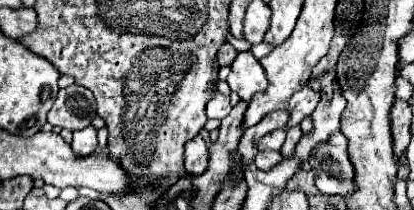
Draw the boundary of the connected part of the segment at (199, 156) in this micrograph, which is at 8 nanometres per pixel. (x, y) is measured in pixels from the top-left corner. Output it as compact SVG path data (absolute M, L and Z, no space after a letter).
M193 137L191 141L185 143L185 169L189 175L201 175L207 169L207 145L203 137Z

